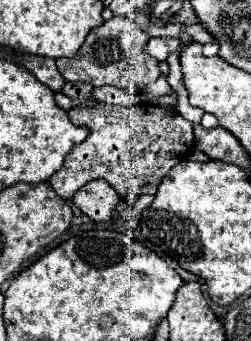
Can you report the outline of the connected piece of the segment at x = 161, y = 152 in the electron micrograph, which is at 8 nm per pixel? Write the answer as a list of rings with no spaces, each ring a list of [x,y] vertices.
[[[87,100],[87,104],[77,104],[67,114],[73,124],[89,128],[89,136],[67,154],[65,164],[49,178],[53,190],[67,202],[71,202],[79,188],[99,178],[107,180],[129,204],[141,194],[155,194],[163,176],[189,156],[195,142],[191,122],[173,108],[155,104],[119,106]]]

